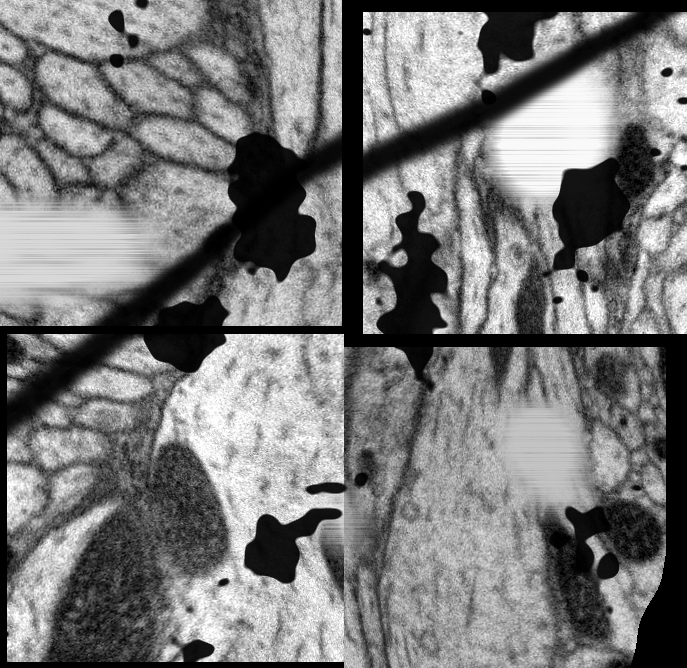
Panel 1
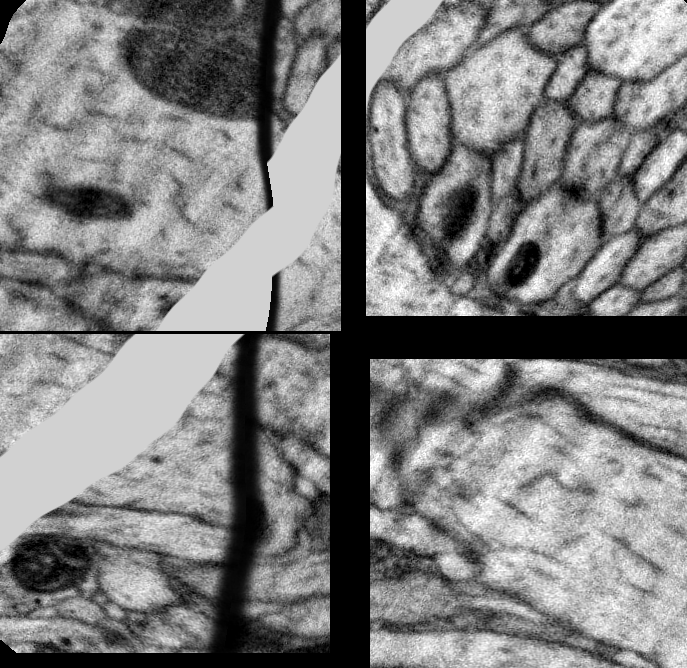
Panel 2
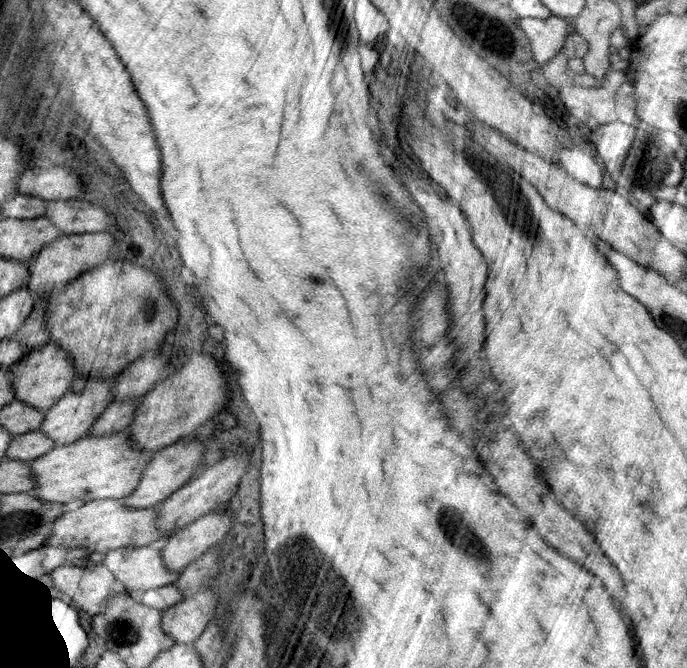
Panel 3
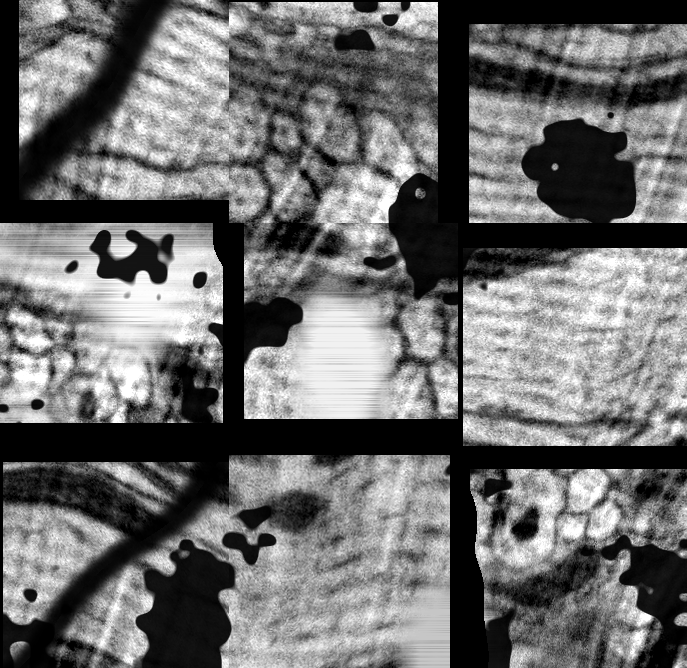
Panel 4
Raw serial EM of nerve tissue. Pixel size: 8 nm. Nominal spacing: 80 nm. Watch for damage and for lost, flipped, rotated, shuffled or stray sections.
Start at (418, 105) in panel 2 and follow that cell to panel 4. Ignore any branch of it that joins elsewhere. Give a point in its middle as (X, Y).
(384, 148)

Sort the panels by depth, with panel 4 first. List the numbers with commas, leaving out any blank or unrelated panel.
4, 3, 1, 2

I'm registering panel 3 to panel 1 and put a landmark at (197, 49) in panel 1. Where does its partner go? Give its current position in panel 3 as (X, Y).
(41, 178)

